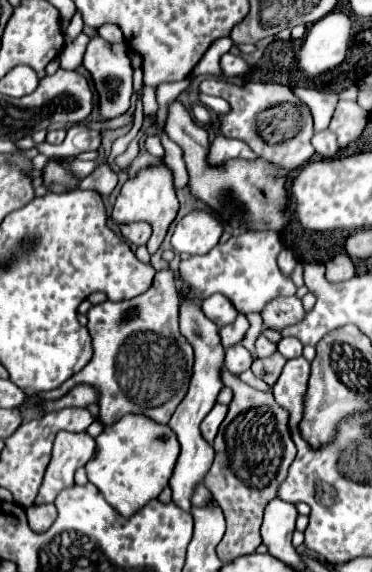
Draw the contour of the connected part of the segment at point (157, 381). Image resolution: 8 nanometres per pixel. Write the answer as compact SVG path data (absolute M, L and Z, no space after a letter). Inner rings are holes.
M171 268L159 270L147 292L137 298L123 302L103 302L91 306L89 334L93 338L93 360L61 388L53 392L43 392L41 400L63 398L73 386L87 384L99 392L99 420L109 426L117 422L123 414L145 414L159 424L167 424L187 394L191 368L193 368L193 348L179 334L177 324L177 274ZM141 360L151 360L151 376L147 374L141 382Z

